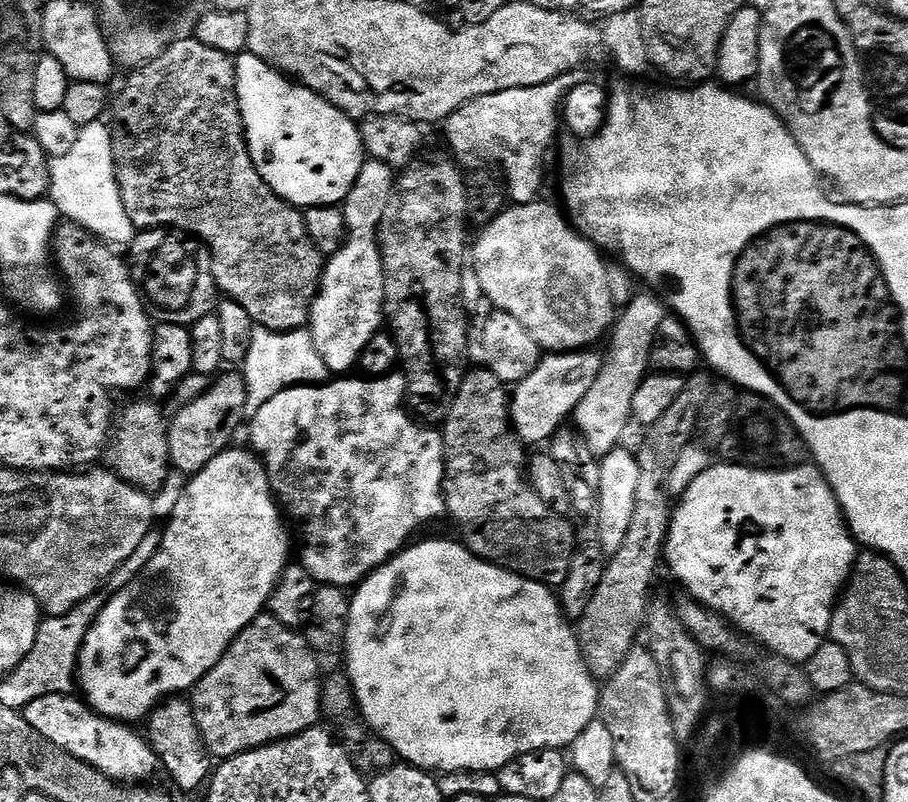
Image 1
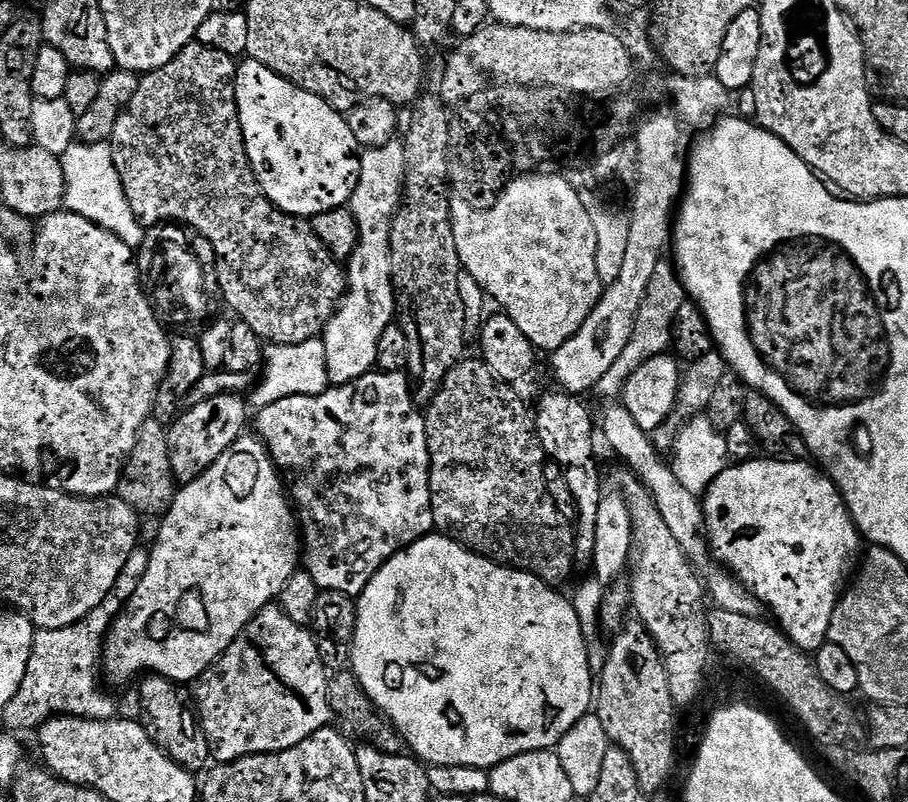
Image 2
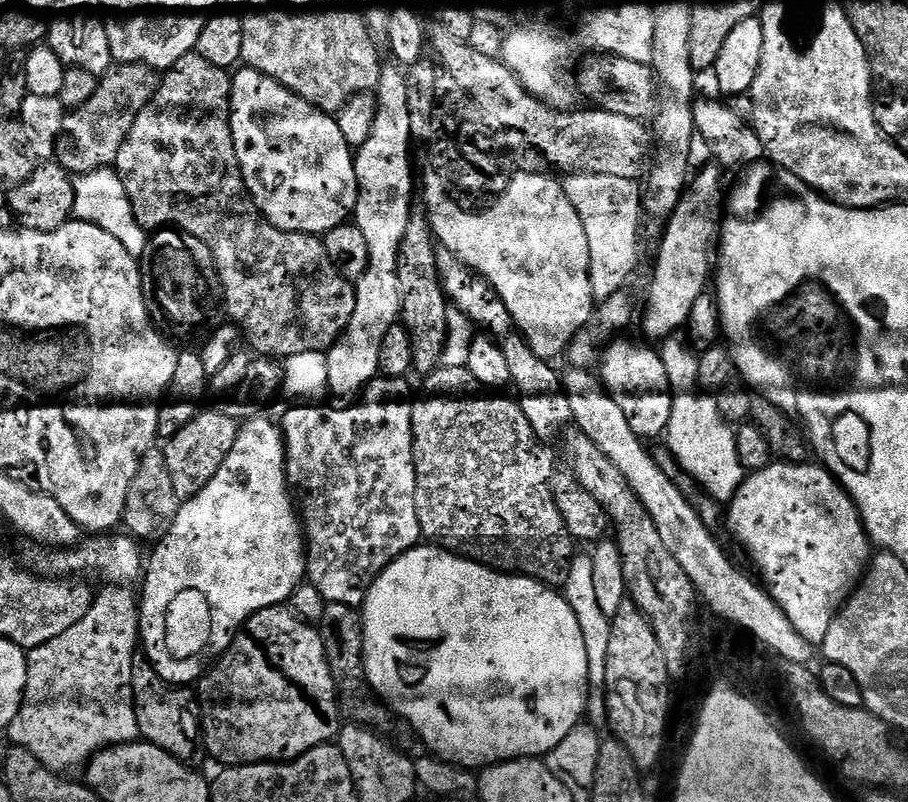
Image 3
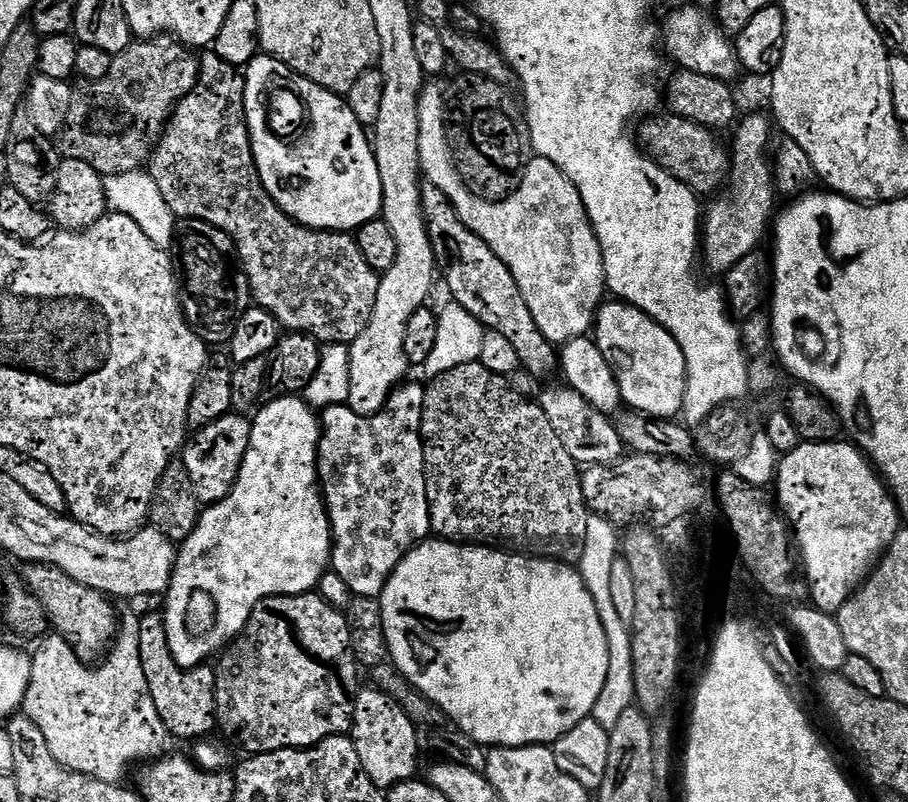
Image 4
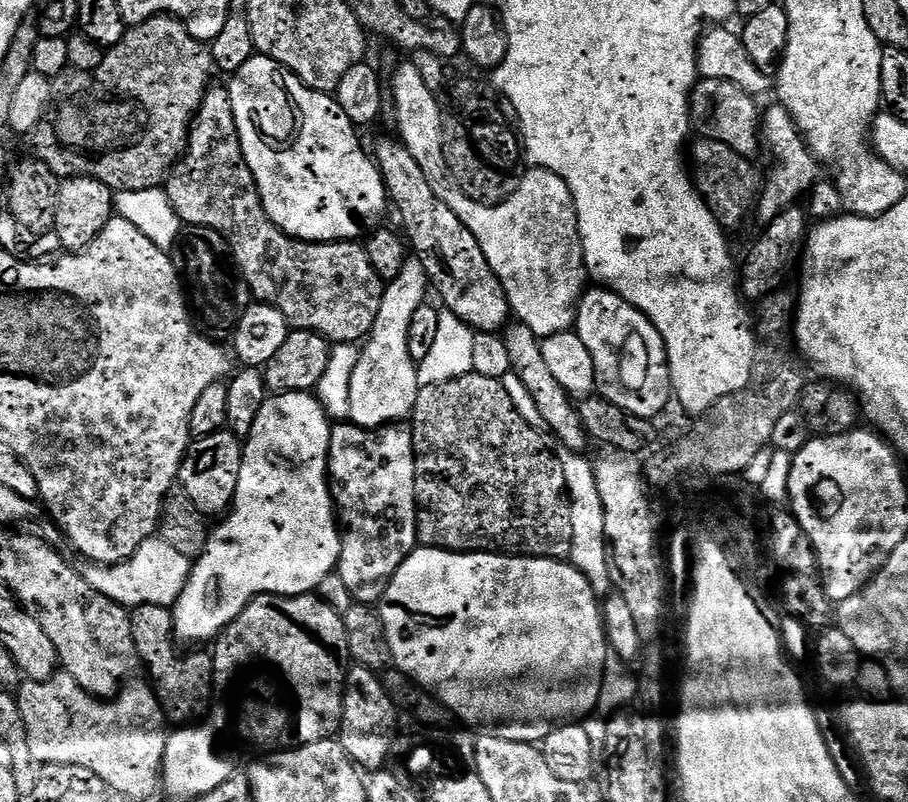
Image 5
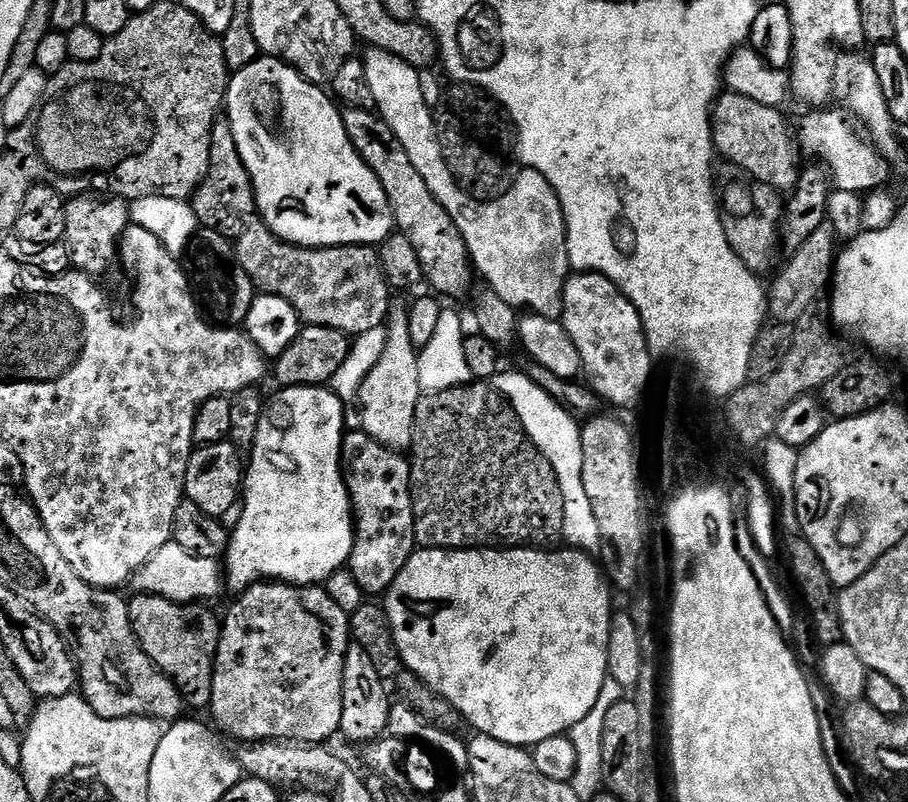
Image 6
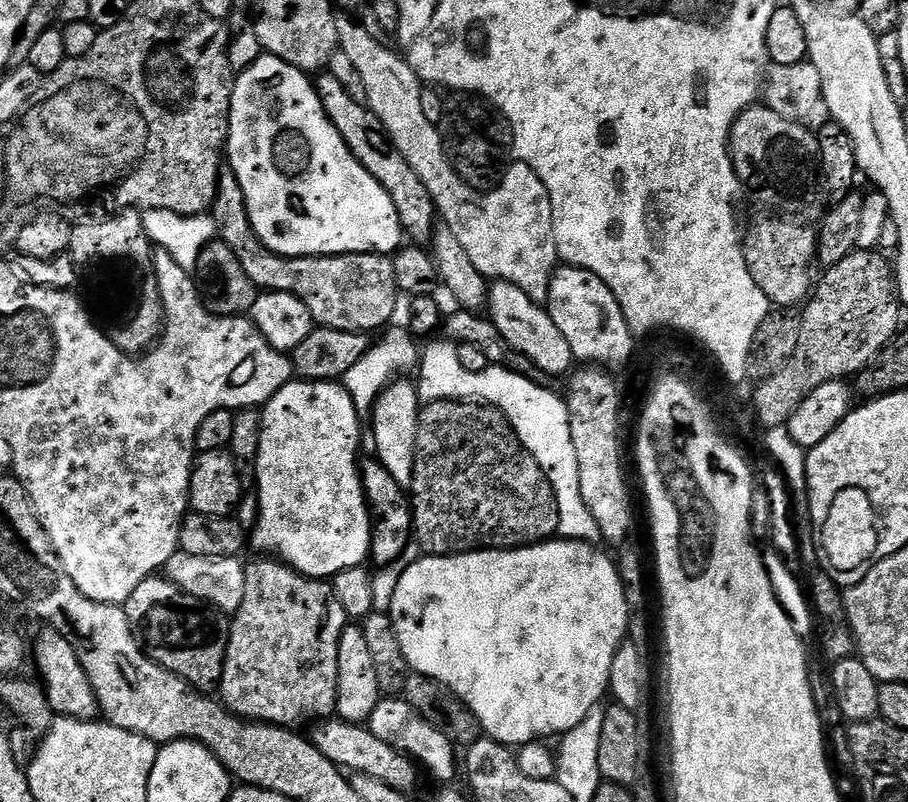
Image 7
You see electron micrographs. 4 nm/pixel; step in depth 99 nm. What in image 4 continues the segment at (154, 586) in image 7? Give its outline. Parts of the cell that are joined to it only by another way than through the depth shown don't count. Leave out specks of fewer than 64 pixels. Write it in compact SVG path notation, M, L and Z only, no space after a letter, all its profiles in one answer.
M152 612L138 621L138 646L142 654L142 670L146 670L146 682L158 706L158 718L168 727L169 733L180 740L199 741L211 737L218 725L216 714L216 670L212 666L184 668L172 657L164 617Z

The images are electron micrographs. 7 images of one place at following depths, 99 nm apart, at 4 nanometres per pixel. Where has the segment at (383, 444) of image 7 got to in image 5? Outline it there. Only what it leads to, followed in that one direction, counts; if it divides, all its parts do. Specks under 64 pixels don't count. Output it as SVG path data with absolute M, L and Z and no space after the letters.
M409 258L406 266L402 266L402 274L398 278L387 281L382 306L378 310L378 318L374 318L372 331L368 333L360 348L358 366L354 366L354 374L350 378L350 414L348 420L360 428L383 428L389 424L404 422L411 417L412 408L420 393L421 384L416 373L417 361L410 358L410 318L414 318L414 310L426 303L424 296L430 292L428 275L419 260Z

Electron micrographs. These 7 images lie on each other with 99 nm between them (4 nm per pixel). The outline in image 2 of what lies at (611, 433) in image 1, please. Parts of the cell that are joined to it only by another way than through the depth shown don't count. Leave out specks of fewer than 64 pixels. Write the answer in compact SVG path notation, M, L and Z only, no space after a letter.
M661 262L657 266L657 272L650 280L649 288L646 290L645 300L638 310L637 322L634 326L630 340L626 343L626 348L622 351L622 356L614 362L609 373L595 387L595 391L604 396L619 397L624 390L624 382L648 360L655 356L663 356L673 347L672 327L676 321L678 310L686 302L684 285L680 283L679 275L667 263Z

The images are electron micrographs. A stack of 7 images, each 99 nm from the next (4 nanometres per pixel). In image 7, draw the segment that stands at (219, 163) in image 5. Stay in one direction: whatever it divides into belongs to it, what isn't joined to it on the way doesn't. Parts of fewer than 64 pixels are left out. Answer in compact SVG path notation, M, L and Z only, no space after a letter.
M230 170L221 171L220 174L220 181L216 183L216 197L214 198L214 202L212 203L212 207L210 209L210 215L212 217L212 221L216 223L216 234L219 239L223 240L226 246L230 246L230 250L234 250L234 254L238 258L238 262L242 262L242 270L246 270L246 278L250 278L250 282L254 282L256 284L257 289L263 290L265 292L285 292L286 294L294 294L298 298L302 298L302 302L306 302L306 310L310 310L310 314L312 315L313 321L321 328L333 328L334 330L346 330L347 332L366 332L369 334L375 333L375 328L383 329L385 326L383 324L388 324L392 320L392 315L396 312L396 296L398 297L398 289L396 287L396 279L394 278L394 266L392 265L391 259L387 255L384 254L377 254L374 252L348 252L345 256L279 256L276 252L272 252L264 245L264 243L256 237L254 234L254 230L252 229L252 223L250 222L250 218L248 217L248 211L246 210L246 200L244 195L242 194L242 190L238 186L238 180Z

